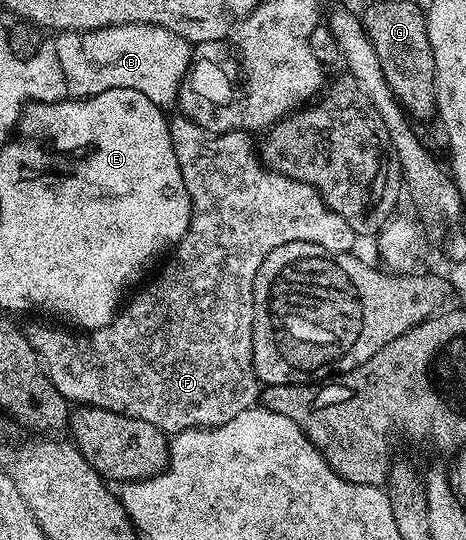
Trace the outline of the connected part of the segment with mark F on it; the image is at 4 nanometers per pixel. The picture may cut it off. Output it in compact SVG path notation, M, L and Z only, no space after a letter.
M177 116L177 119L174 117L170 121L169 131L175 148L175 156L179 160L179 168L183 172L183 184L187 184L193 211L183 240L164 263L165 274L159 275L158 278L150 277L147 284L142 285L128 299L127 305L109 326L85 333L74 332L60 325L57 325L58 327L44 326L43 323L37 322L34 326L24 327L23 333L25 339L31 344L31 348L35 348L35 352L41 357L41 365L45 375L51 380L51 384L55 384L57 391L64 398L68 398L70 403L119 412L135 420L147 420L147 424L155 424L155 428L164 430L166 435L172 436L181 430L195 430L202 426L222 426L227 424L227 420L235 420L239 412L254 409L258 405L263 386L257 381L257 373L253 367L253 285L257 274L261 271L263 260L267 260L267 256L275 252L275 248L288 242L314 242L328 250L330 254L348 254L354 249L353 245L357 242L358 231L355 226L355 231L353 231L353 226L349 223L352 221L346 220L336 210L329 209L325 199L321 197L320 190L314 186L308 186L305 182L290 178L288 174L270 172L266 169L255 149L255 142L249 139L252 137L246 131L233 130L230 134L210 136L200 130L191 119L184 116Z

